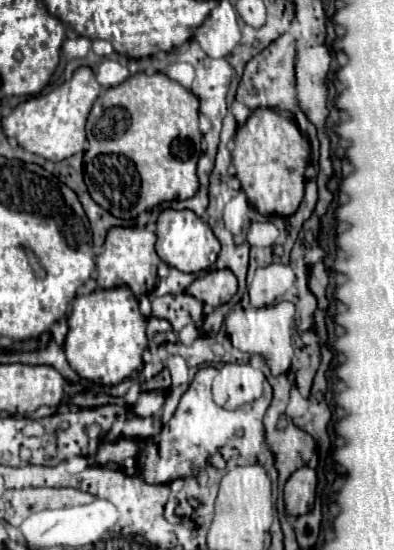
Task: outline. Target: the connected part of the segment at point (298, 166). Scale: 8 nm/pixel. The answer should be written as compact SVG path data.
M257 109L237 129L233 165L249 203L263 215L291 215L305 193L305 167L309 151L295 121L277 115L273 109Z

